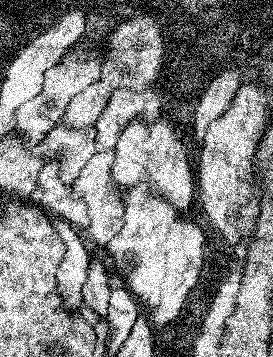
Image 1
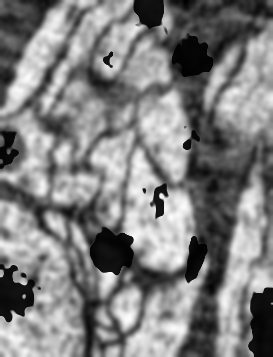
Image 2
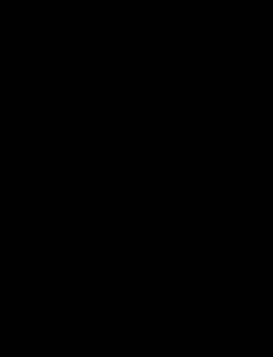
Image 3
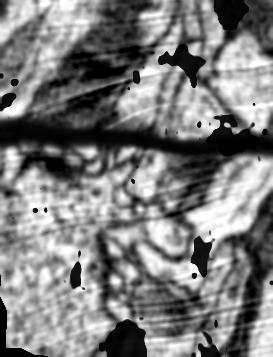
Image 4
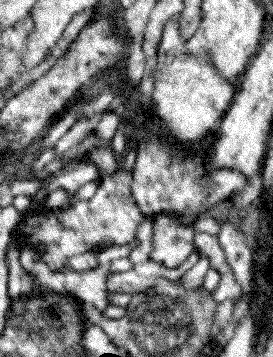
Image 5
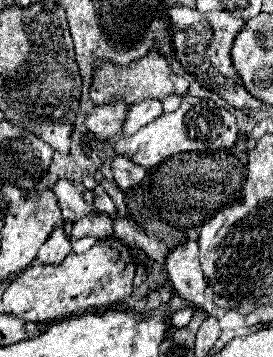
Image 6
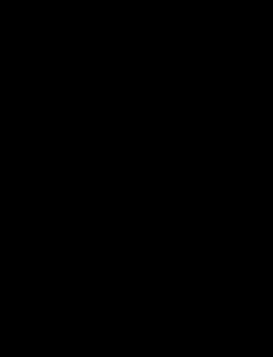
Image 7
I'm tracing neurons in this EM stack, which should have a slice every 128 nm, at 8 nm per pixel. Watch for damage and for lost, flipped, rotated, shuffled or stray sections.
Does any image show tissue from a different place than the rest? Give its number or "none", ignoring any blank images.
6

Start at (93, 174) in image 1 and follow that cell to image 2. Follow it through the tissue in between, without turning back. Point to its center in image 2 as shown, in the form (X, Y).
(111, 153)

